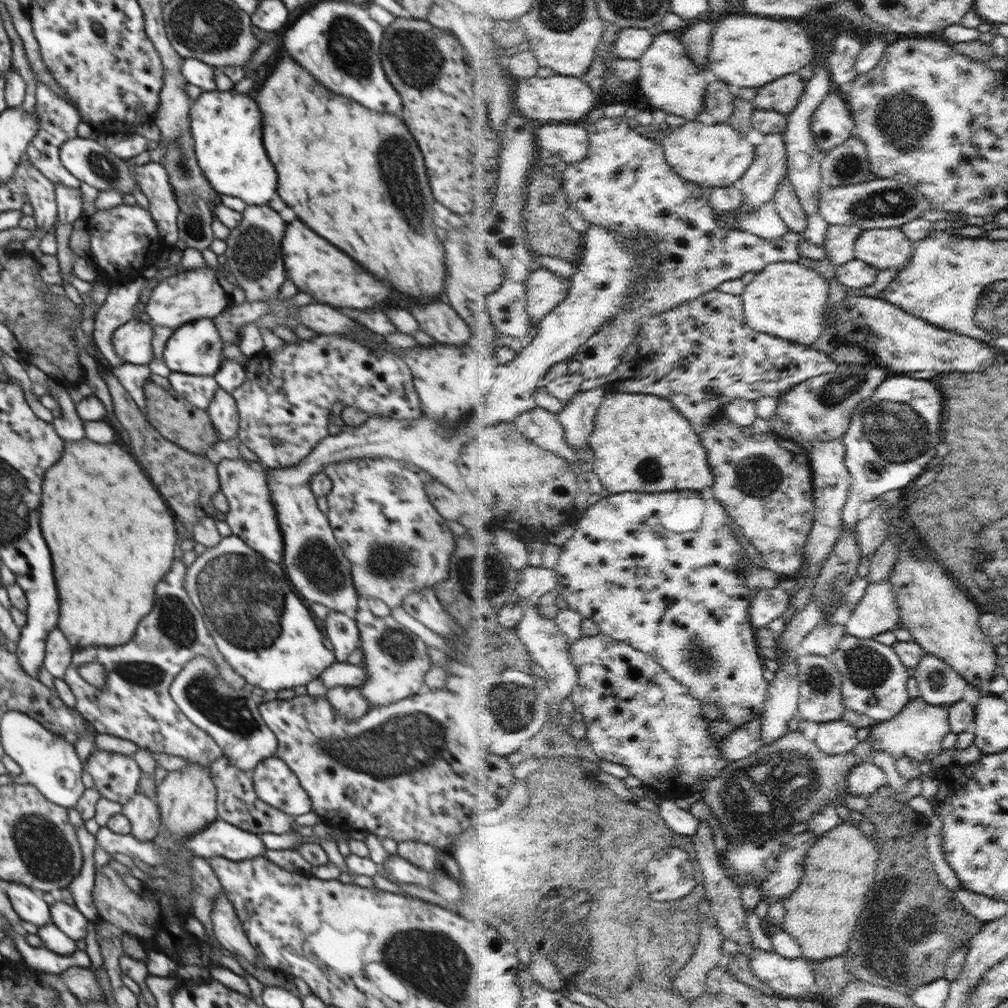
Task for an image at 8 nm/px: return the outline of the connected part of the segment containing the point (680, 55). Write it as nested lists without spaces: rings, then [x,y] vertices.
[[[659,32],[652,48],[641,58],[640,63],[642,71],[638,86],[653,108],[684,116],[688,121],[696,121],[700,114],[707,112],[707,94],[711,83],[706,78],[706,67],[693,60],[679,33]]]

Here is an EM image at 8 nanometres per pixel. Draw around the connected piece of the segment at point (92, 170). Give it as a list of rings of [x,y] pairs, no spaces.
[[[72,138],[64,143],[59,150],[59,158],[64,168],[72,173],[80,182],[86,182],[94,186],[100,192],[102,190],[117,190],[124,195],[130,195],[136,188],[144,193],[150,203],[150,214],[158,226],[158,232],[166,246],[174,247],[178,238],[177,216],[180,206],[176,201],[172,185],[168,180],[168,173],[160,163],[151,161],[143,165],[128,167],[128,161],[118,157],[108,149],[90,138]]]

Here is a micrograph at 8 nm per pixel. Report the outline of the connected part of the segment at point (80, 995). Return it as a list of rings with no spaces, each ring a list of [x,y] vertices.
[[[74,966],[61,972],[59,977],[81,1003],[88,1004],[92,1000],[106,1002],[102,987],[94,975],[89,968]]]

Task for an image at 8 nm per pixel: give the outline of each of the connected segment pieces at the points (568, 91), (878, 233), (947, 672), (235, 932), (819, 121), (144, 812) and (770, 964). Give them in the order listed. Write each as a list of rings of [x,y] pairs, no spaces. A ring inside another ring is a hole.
[[[556,73],[549,78],[534,76],[528,79],[520,79],[515,87],[516,96],[514,104],[516,108],[528,118],[541,120],[545,123],[564,123],[580,120],[582,116],[590,114],[600,105],[600,94],[592,90],[592,86],[579,77],[566,76]]]
[[[902,227],[864,230],[857,242],[857,258],[880,270],[902,270],[910,264],[916,246]]]
[[[924,653],[917,666],[920,697],[932,706],[949,709],[964,696],[969,683],[946,661]]]
[[[218,893],[214,897],[214,907],[210,913],[210,920],[214,926],[214,939],[226,950],[246,958],[254,966],[258,966],[258,956],[254,946],[248,942],[248,936],[242,928],[235,908],[225,893]]]
[[[836,90],[815,112],[812,123],[823,154],[851,140],[852,132],[858,128],[854,111],[845,99],[845,95]]]
[[[137,792],[121,812],[131,823],[131,833],[140,841],[153,841],[162,830],[160,811],[156,801]]]
[[[752,943],[750,970],[768,982],[777,992],[799,999],[809,996],[816,989],[815,966],[806,956],[792,960],[779,952],[757,948]]]

